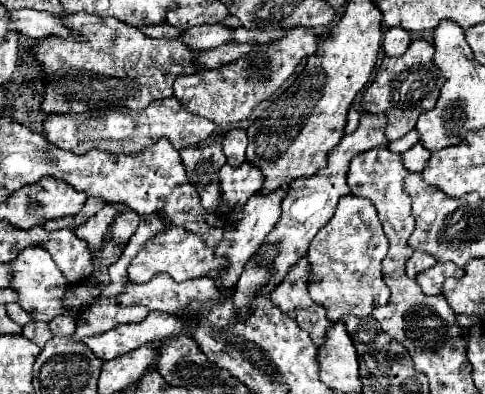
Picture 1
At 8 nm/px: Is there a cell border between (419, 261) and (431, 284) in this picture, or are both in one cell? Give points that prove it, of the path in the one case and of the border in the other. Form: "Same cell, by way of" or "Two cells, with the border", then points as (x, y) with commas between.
Two cells, with the border (415, 279), (422, 271), (427, 271), (428, 269), (434, 267), (434, 265), (436, 265), (437, 262)

